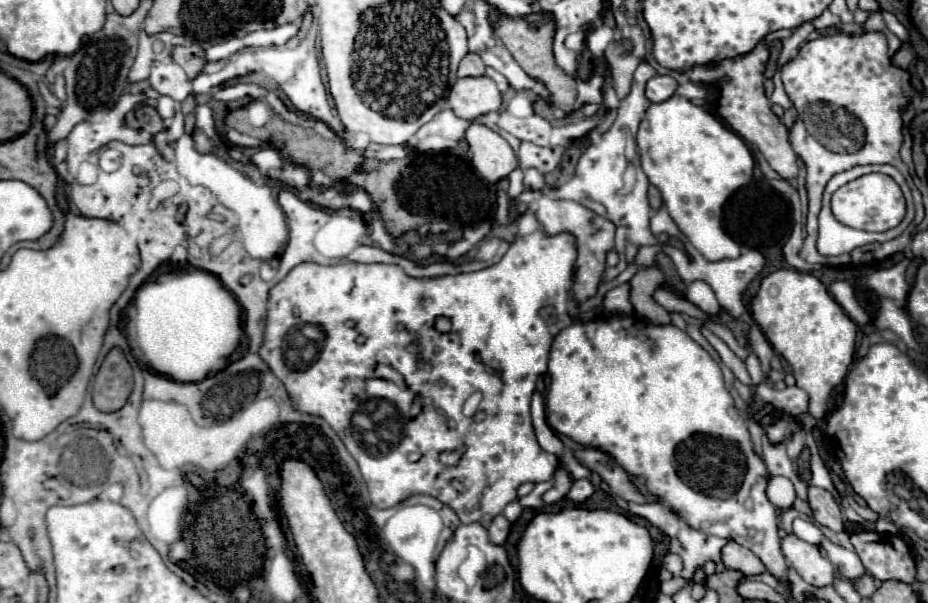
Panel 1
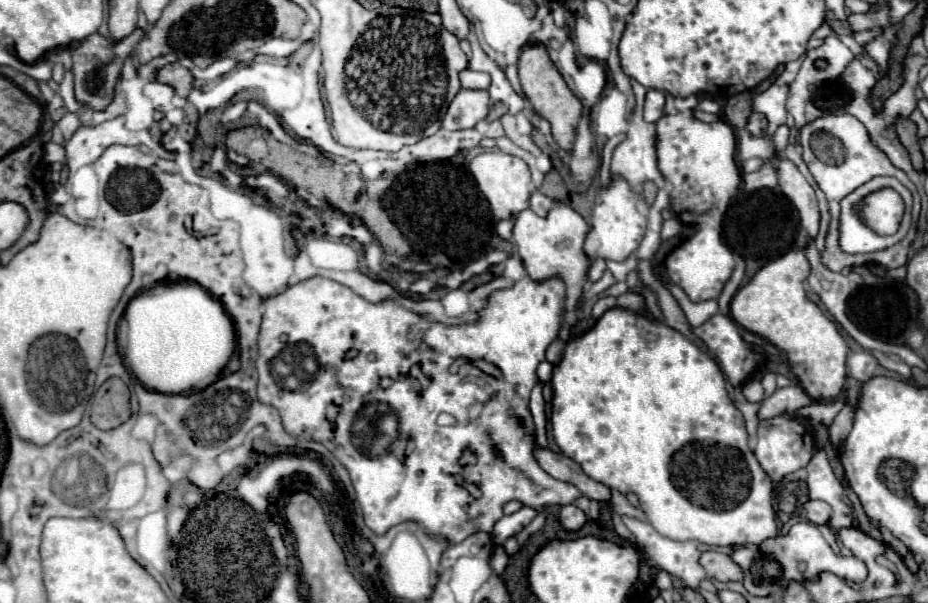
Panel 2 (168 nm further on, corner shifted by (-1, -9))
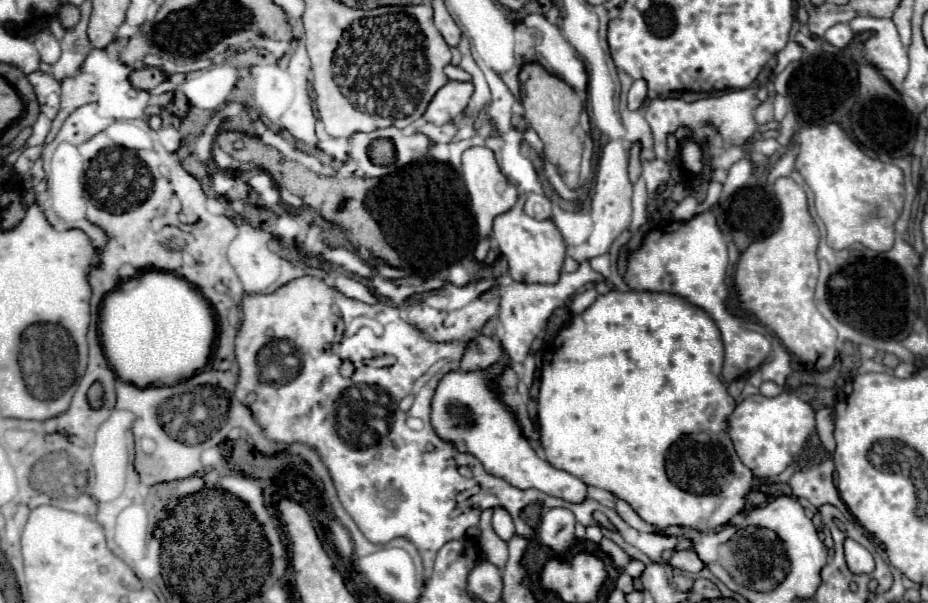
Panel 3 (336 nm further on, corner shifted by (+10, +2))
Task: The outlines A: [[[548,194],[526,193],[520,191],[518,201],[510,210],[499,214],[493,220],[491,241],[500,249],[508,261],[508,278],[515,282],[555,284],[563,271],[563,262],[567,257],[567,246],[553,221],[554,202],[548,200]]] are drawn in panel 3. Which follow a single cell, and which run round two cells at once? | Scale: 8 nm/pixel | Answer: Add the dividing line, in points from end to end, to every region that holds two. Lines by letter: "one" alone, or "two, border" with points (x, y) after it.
A: two, border (526, 193), (524, 210), (537, 219), (552, 219)

